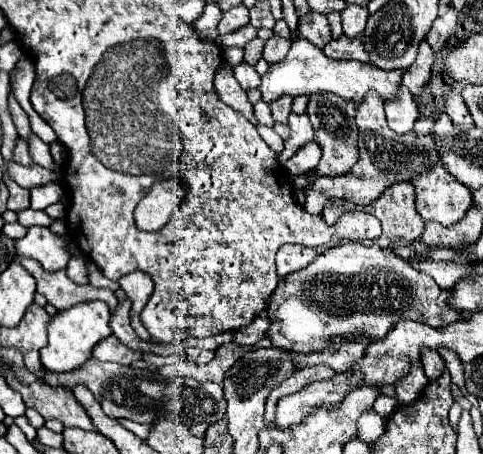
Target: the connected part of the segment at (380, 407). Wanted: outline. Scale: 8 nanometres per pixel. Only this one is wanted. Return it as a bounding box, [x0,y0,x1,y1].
[373,395,397,419]

